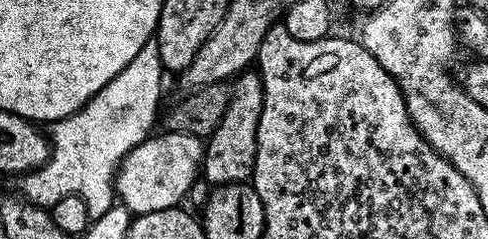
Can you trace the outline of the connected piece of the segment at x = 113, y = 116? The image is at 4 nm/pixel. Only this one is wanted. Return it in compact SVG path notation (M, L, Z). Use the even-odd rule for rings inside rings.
M155 37L148 39L135 58L115 75L115 79L107 83L102 91L97 92L79 112L65 116L61 120L52 122L47 129L47 135L53 144L49 158L38 169L24 174L21 178L20 194L35 206L51 209L60 199L68 195L83 198L87 204L87 213L92 221L105 215L115 204L115 176L116 169L122 158L133 150L139 143L146 140L152 132L152 125L157 115L161 93L163 91L163 76L165 70L159 59L158 41Z

